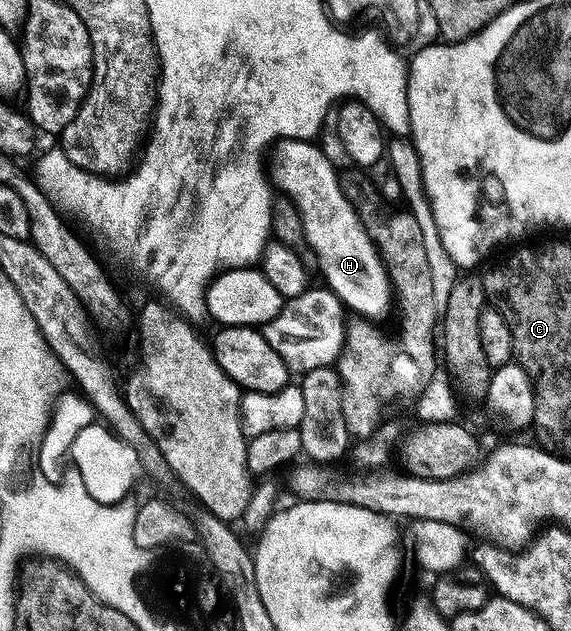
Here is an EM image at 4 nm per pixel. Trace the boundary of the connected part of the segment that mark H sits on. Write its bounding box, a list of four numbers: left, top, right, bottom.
[271,139,395,321]

